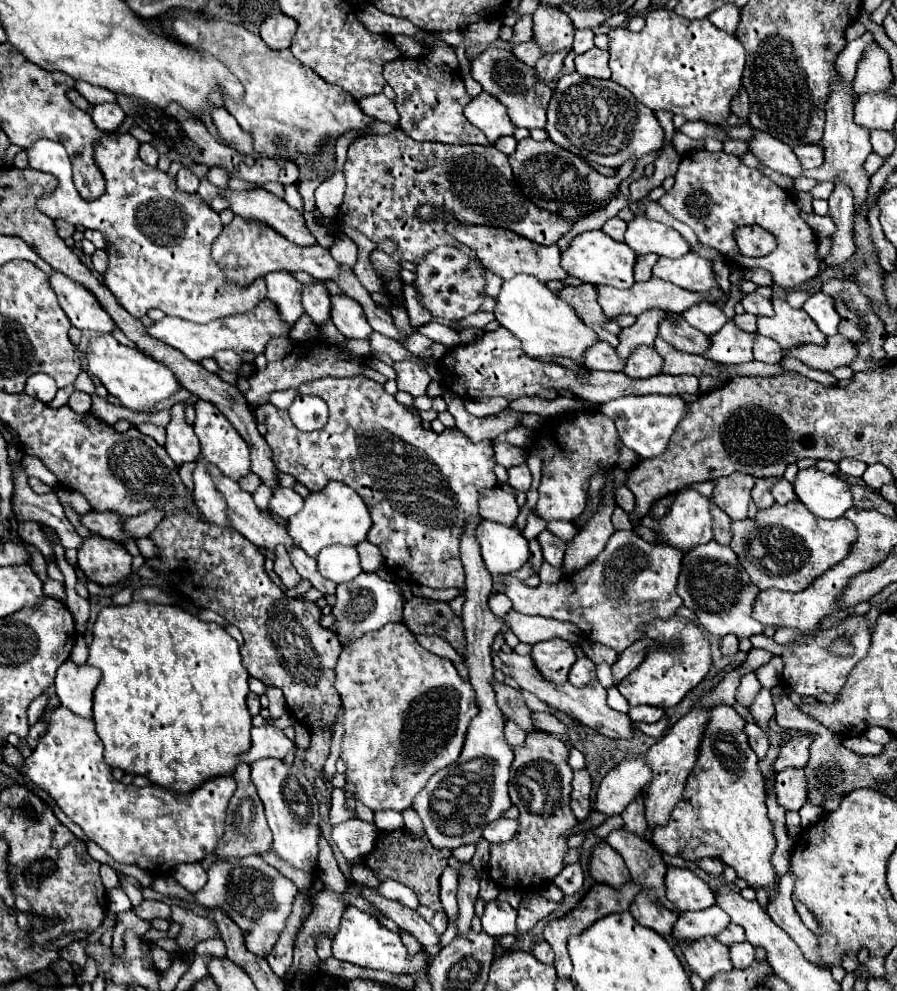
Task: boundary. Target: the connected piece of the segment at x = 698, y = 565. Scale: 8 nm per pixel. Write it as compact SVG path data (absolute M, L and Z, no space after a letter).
M711 540L705 546L697 546L683 556L677 592L683 598L683 604L697 614L707 632L717 636L735 634L739 638L749 638L753 634L761 634L763 624L751 618L753 602L759 588L751 582L745 584L745 578L749 576L747 572L743 572L743 566L737 562L733 550Z

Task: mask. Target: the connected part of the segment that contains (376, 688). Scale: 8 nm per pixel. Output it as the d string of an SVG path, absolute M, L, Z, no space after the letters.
M401 622L387 624L345 644L335 666L335 676L335 688L345 708L341 758L347 764L347 782L355 784L357 798L373 812L403 812L411 808L413 798L423 790L427 780L459 758L467 726L477 714L473 686L459 676L459 670L451 660L427 652Z

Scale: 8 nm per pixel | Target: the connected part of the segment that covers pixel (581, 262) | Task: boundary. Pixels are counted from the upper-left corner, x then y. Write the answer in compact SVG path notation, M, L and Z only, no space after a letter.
M589 230L589 232L577 234L571 240L569 248L561 256L561 266L565 268L565 272L569 276L575 276L581 282L587 282L593 286L605 284L605 286L613 286L613 288L631 288L635 282L633 280L635 258L637 258L635 252L627 244L609 238L601 230Z

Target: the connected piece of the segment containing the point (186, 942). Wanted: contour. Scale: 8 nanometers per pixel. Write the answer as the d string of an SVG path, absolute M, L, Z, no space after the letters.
M173 908L173 916L171 916L179 926L179 934L177 934L177 944L181 946L181 950L189 952L195 948L195 944L209 940L209 938L219 938L217 928L203 916L197 916L195 912L189 912L185 908Z

